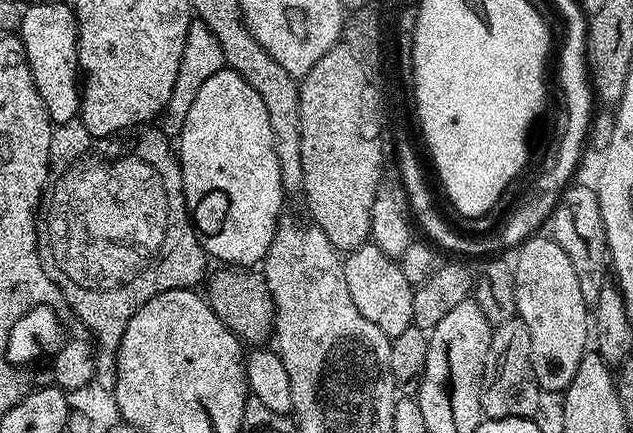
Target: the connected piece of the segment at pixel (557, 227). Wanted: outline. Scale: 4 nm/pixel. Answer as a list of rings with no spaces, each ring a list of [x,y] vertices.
[[[570,184],[565,192],[557,200],[551,218],[551,236],[559,247],[563,247],[567,259],[571,259],[571,267],[575,267],[575,275],[579,279],[579,292],[583,295],[583,303],[590,307],[596,307],[599,303],[599,294],[607,284],[607,258],[609,244],[605,239],[603,227],[603,215],[599,211],[599,199],[597,190],[591,184]]]

